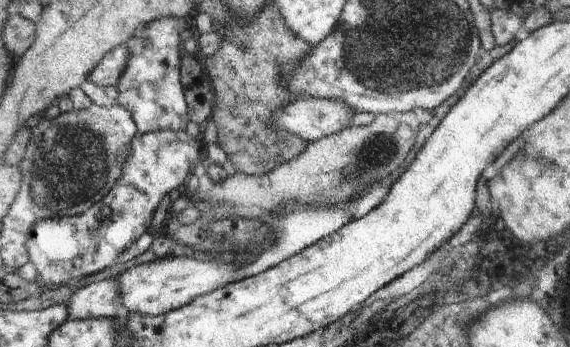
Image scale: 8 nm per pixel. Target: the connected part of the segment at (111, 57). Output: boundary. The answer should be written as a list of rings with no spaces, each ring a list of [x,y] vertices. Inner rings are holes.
[[[121,44],[107,52],[97,67],[88,75],[88,80],[101,87],[115,85],[127,65],[131,64],[128,57],[130,49],[128,44]]]

